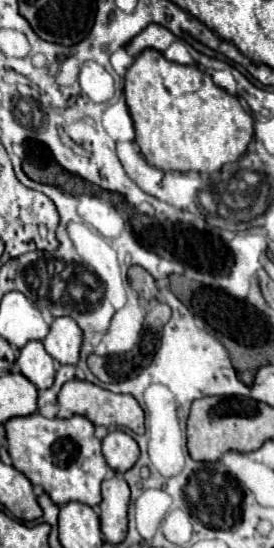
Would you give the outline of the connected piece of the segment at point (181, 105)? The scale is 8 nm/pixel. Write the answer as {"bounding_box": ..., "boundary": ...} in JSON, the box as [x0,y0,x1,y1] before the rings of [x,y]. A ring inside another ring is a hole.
{"bounding_box":[125,49,255,173],"boundary":[[[145,49],[125,75],[125,99],[135,125],[135,143],[149,165],[165,171],[199,171],[213,173],[225,163],[235,163],[253,139],[255,119],[245,111],[237,97],[217,87],[209,73],[195,65],[179,65],[165,59],[155,49]]]}

